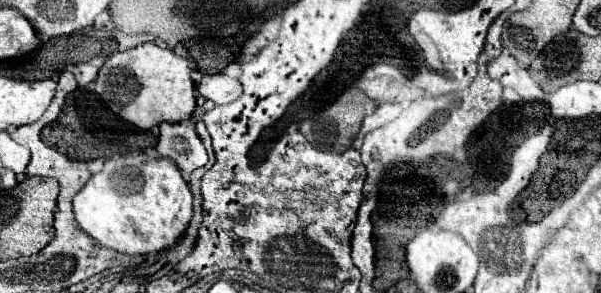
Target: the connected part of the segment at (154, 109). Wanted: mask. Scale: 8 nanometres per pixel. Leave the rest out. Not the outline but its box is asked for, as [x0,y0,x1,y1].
[96,44,196,130]

